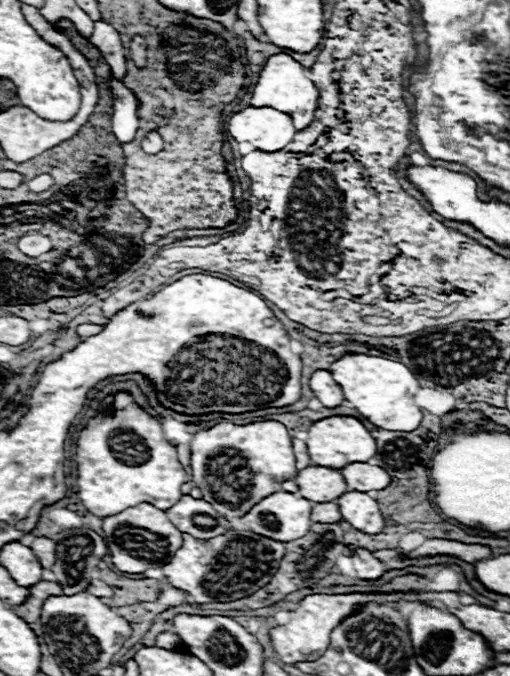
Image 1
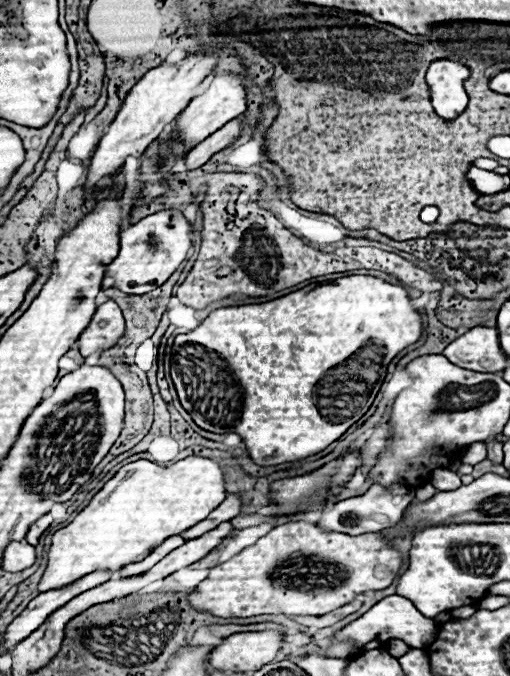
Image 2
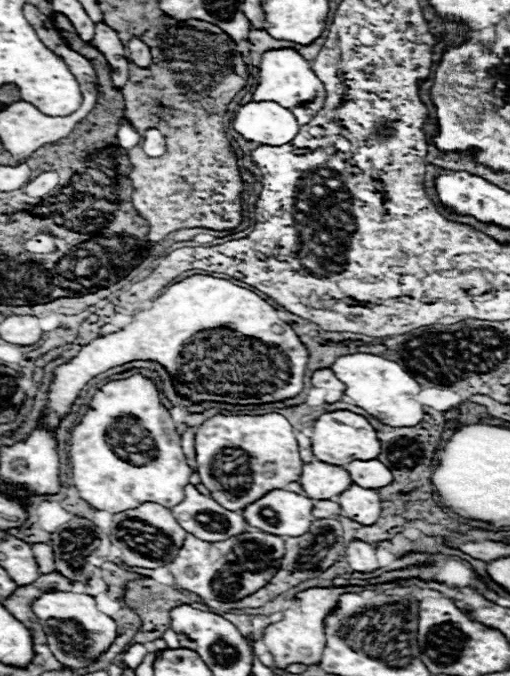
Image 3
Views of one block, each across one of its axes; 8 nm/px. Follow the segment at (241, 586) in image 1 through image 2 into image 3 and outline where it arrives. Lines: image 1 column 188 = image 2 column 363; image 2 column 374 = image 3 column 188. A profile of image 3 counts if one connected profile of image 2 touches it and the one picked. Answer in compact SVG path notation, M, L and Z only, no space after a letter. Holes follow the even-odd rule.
M260 530L232 536L222 542L204 542L186 534L184 546L168 568L180 588L198 594L204 602L236 602L266 586L278 572L282 556L284 540L276 538L276 534L264 534Z

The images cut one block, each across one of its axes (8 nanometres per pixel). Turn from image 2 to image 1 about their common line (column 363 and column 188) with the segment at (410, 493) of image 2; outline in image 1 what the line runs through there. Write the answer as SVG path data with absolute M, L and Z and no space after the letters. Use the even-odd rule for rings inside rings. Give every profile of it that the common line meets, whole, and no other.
M182 496L172 508L166 510L166 514L168 514L168 520L170 520L180 532L192 534L194 538L214 538L216 534L224 534L224 532L230 528L230 524L228 524L224 518L220 518L220 516L212 510L212 506L208 506L208 502L196 500L196 498L192 498L192 496ZM194 514L206 514L206 516L216 518L216 526L204 528L204 526L192 524L192 516L194 516Z

